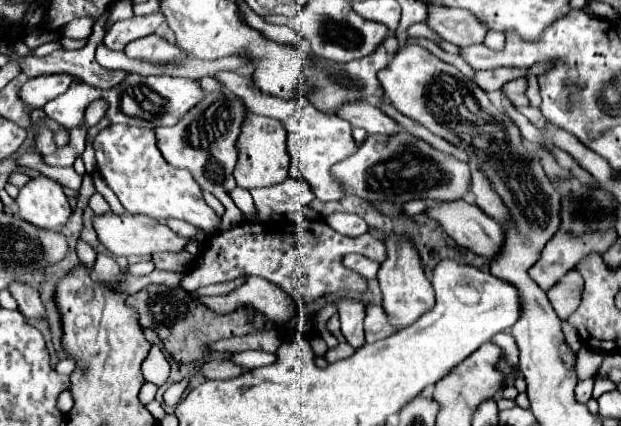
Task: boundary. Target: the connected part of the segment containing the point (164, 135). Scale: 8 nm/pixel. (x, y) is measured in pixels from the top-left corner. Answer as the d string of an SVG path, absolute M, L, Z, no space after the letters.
M215 90L205 94L203 102L199 102L199 106L193 106L175 126L155 130L157 148L161 150L163 158L175 168L189 170L195 182L203 190L219 198L225 206L225 214L221 216L221 224L217 226L219 232L229 230L231 226L239 226L239 222L243 222L241 212L233 204L229 192L237 186L233 178L233 168L237 162L237 138L245 122L245 112L247 108L243 106L241 98L225 90Z

